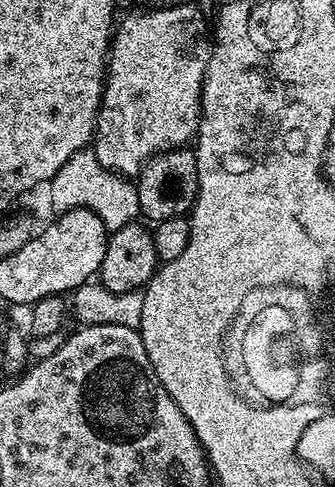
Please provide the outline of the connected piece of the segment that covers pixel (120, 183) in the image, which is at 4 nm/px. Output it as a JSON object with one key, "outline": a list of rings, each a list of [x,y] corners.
{"outline":[[[91,148],[72,155],[59,169],[58,175],[49,181],[48,188],[55,214],[74,209],[90,209],[102,219],[110,231],[133,224],[141,214],[135,182],[104,168],[99,163],[95,150]]]}

